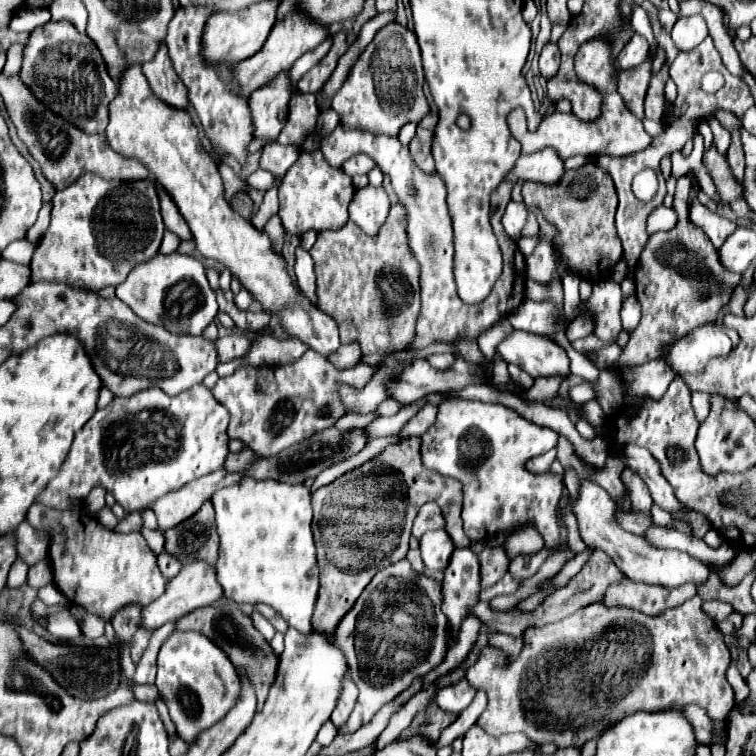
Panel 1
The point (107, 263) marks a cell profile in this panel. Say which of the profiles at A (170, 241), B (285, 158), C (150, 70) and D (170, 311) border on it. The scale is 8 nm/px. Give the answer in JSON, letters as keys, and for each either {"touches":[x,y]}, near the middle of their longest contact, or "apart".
{"A":{"touches":[161,240]},"B":"apart","C":"apart","D":{"touches":[134,267]}}

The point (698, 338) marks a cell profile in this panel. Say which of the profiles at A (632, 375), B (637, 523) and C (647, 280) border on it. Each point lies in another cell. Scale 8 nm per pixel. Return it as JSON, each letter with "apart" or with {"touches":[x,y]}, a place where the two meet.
{"A":{"touches":[671,366]},"B":"apart","C":{"touches":[687,334]}}

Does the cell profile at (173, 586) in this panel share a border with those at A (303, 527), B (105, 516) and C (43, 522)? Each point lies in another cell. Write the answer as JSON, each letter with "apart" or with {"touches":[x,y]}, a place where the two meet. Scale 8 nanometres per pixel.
{"A":{"touches":[218,580]},"B":"apart","C":{"touches":[158,597]}}

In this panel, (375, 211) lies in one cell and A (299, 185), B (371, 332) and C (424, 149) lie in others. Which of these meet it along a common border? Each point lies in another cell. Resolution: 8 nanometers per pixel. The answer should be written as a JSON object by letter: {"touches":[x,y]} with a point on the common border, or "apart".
{"A":{"touches":[349,204]},"B":{"touches":[379,228]},"C":"apart"}

